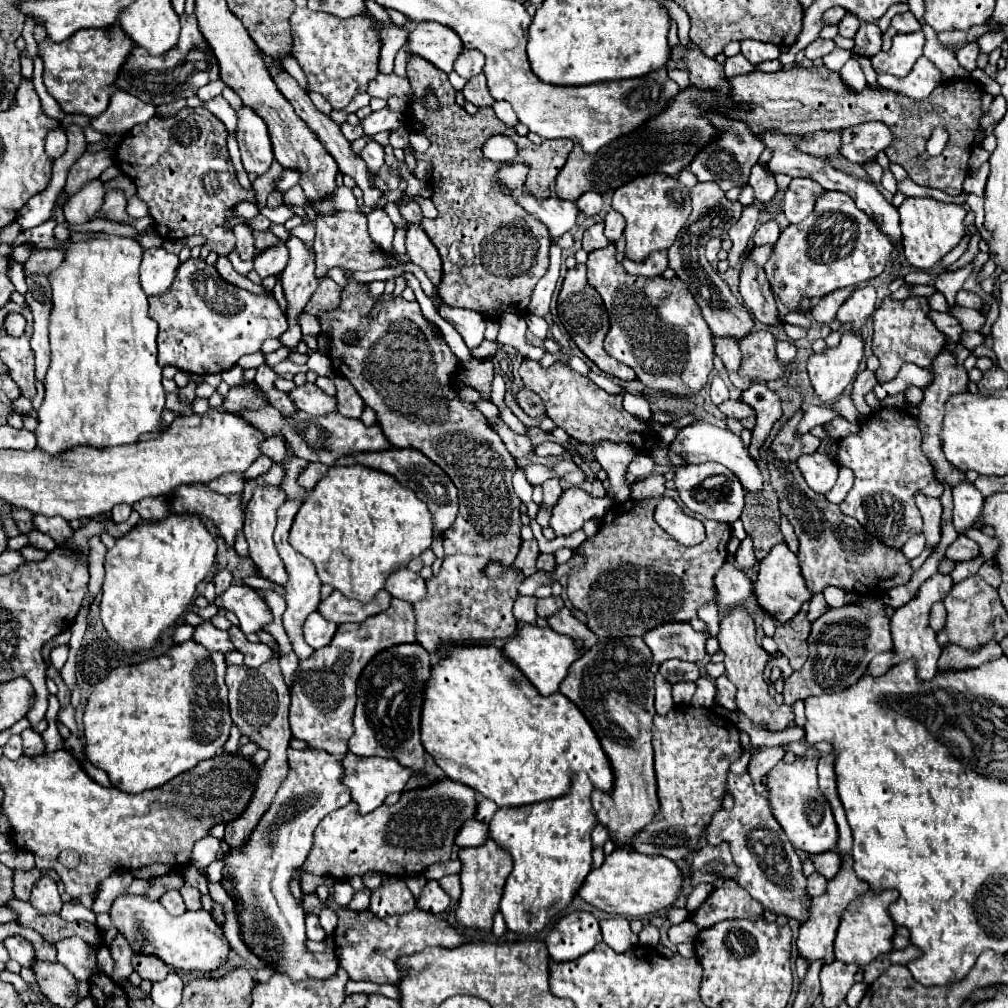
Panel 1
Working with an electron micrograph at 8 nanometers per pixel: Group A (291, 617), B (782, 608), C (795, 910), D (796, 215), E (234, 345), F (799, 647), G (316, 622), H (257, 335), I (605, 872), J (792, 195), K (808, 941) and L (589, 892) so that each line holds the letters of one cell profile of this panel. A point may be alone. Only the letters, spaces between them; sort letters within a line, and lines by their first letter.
A
B
C
D J
E H
F
G
I L
K

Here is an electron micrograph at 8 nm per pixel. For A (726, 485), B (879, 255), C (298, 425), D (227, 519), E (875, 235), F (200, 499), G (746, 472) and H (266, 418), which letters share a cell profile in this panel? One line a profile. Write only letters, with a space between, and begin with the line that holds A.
A
B E
C H
D F
G

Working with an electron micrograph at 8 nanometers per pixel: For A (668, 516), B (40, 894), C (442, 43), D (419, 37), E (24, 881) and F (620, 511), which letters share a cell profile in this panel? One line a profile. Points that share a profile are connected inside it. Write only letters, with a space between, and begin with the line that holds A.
A
B
C D
E
F

